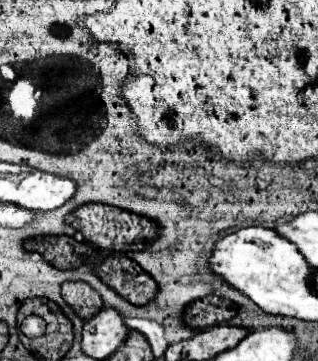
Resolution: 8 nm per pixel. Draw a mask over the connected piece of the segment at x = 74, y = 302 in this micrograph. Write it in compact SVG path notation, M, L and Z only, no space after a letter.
M64 282L62 298L66 300L66 304L74 308L74 312L80 318L86 318L86 320L104 306L100 294L86 282Z

